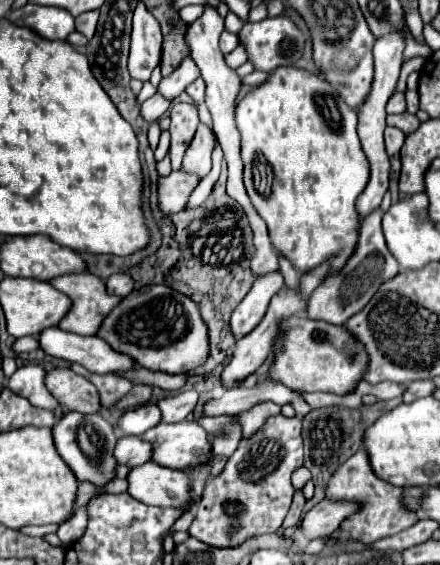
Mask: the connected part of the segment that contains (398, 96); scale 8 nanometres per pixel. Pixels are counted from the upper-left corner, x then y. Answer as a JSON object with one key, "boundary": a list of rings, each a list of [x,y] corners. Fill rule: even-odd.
{"boundary":[[[395,91],[387,103],[387,113],[403,113],[405,111],[405,93]]]}

